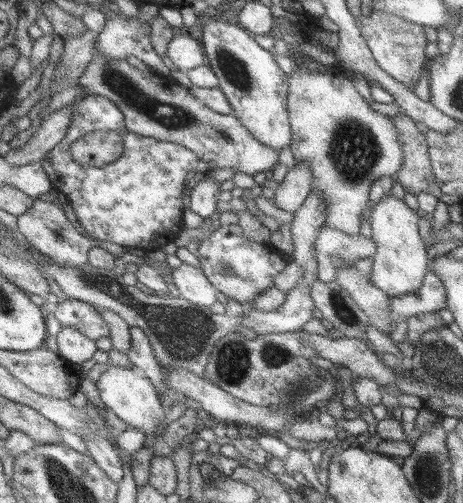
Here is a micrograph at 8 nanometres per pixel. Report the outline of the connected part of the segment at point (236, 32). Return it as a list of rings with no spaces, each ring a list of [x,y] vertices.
[[[227,20],[219,22],[207,22],[204,24],[203,44],[206,48],[206,54],[209,64],[217,76],[219,76],[219,87],[223,89],[231,104],[233,105],[233,114],[241,117],[243,124],[251,130],[257,140],[263,144],[281,152],[283,148],[291,148],[293,145],[294,128],[291,126],[290,119],[290,76],[285,74],[275,60],[274,50],[265,50],[257,40],[255,35],[243,28],[239,23],[231,24]]]

